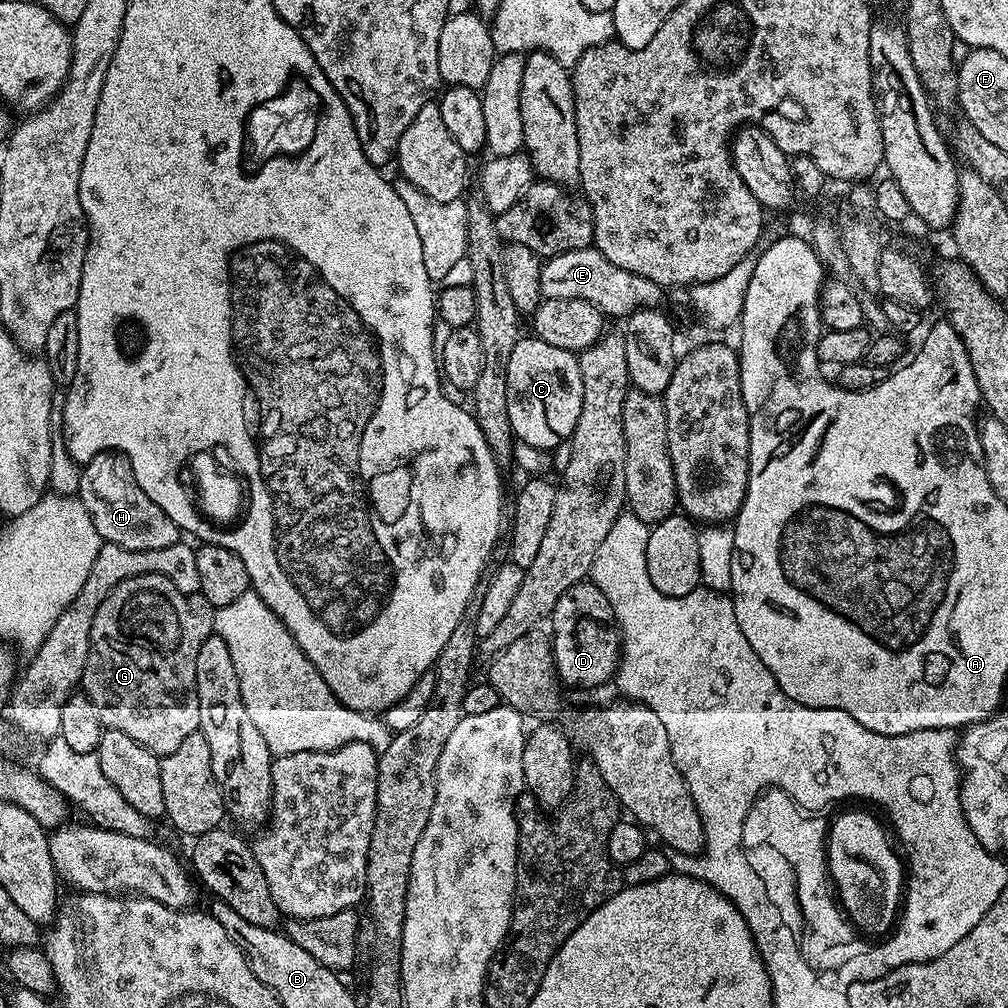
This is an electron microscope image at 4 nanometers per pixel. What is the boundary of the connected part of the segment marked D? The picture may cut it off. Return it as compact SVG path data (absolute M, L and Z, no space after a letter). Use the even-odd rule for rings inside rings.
M590 582L570 586L554 606L550 617L552 658L556 661L556 675L572 688L596 688L613 679L622 655L620 630L606 602L606 594Z

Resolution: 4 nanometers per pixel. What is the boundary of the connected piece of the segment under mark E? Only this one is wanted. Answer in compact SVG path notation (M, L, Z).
M595 246L570 250L566 254L549 256L541 263L540 294L545 300L585 300L604 313L605 317L627 318L639 308L655 308L661 302L662 289L650 278L630 274L622 266L614 266Z

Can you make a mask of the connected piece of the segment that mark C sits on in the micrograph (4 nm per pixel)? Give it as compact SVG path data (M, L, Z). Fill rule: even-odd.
M528 334L518 346L510 350L510 366L506 366L506 410L510 414L512 435L519 443L535 448L553 450L564 441L571 441L574 426L578 426L578 414L582 414L582 370L577 353L562 350L562 346L550 346Z

